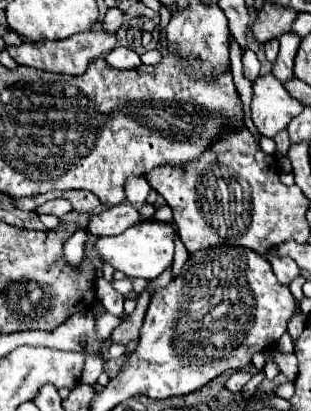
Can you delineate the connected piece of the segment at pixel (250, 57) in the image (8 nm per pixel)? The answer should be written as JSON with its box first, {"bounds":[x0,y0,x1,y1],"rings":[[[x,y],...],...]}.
{"bounds":[242,50,260,80],"rings":[[[246,50],[242,62],[244,62],[244,76],[250,80],[256,80],[258,72],[260,72],[260,62],[258,62],[256,54],[252,50]]]}

